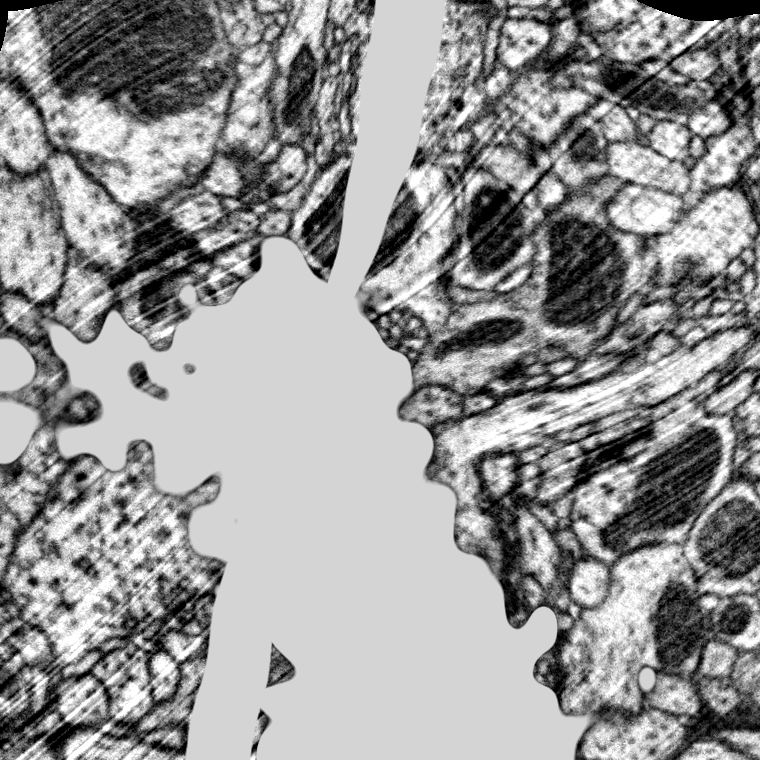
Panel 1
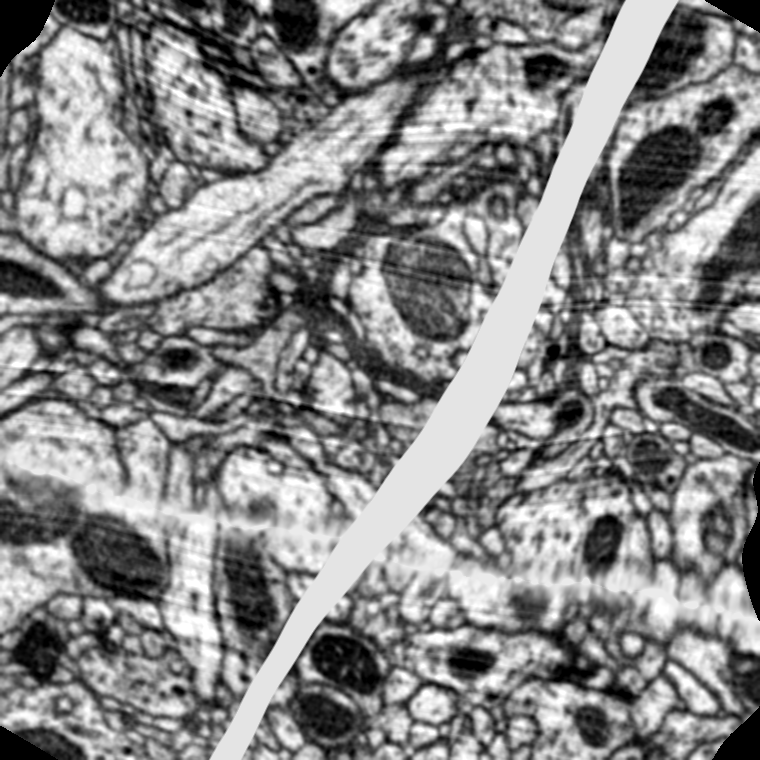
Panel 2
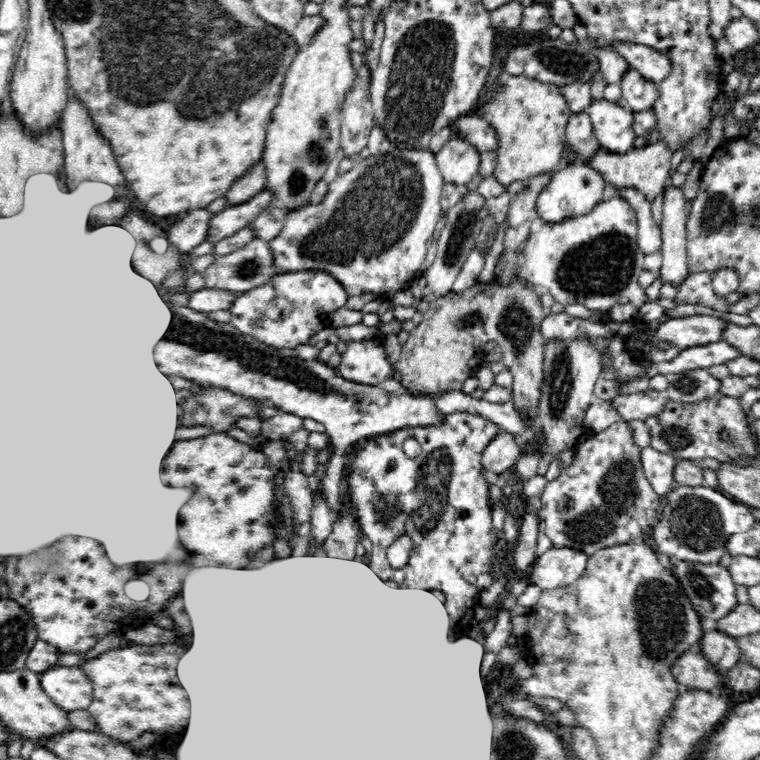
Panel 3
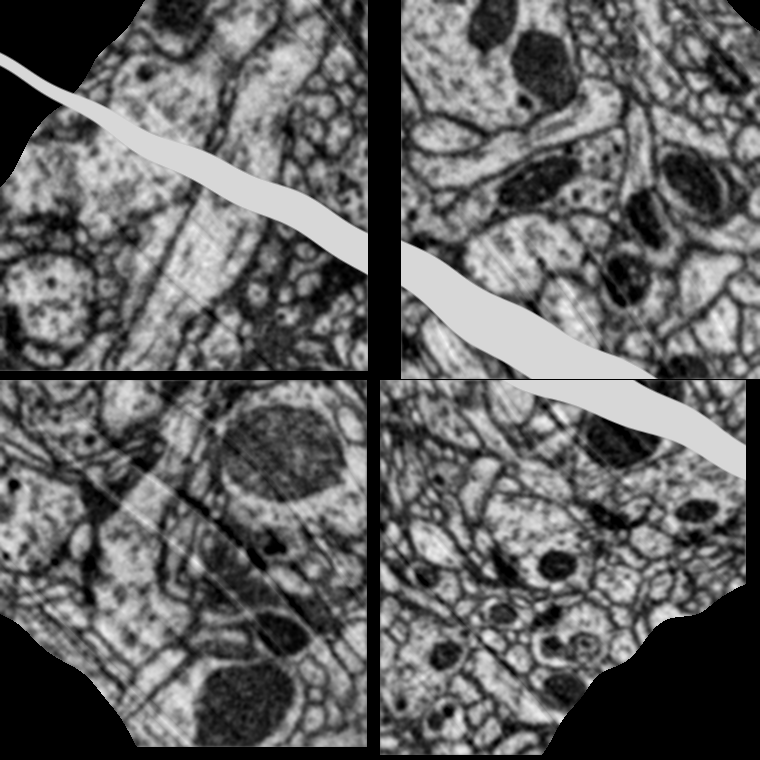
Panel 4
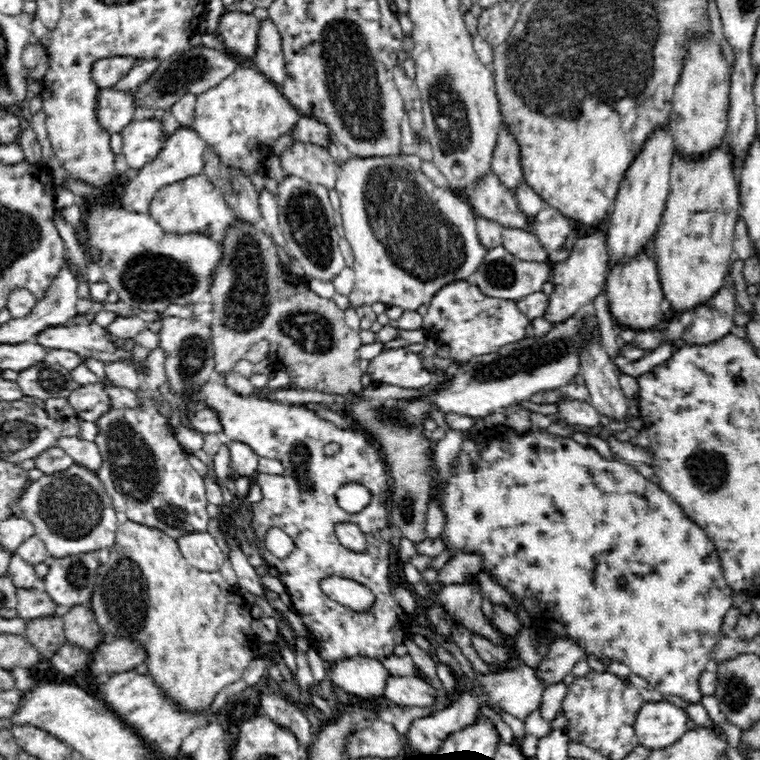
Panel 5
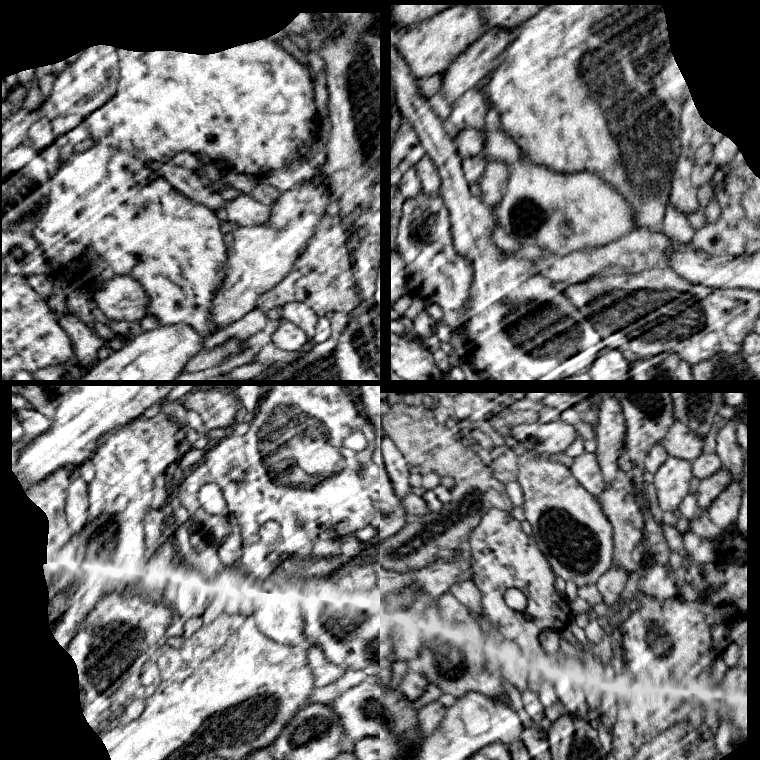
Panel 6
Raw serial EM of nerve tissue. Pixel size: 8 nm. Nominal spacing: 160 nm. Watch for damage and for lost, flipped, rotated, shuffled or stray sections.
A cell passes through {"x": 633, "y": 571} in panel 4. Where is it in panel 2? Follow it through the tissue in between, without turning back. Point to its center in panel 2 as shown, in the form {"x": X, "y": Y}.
{"x": 661, "y": 615}

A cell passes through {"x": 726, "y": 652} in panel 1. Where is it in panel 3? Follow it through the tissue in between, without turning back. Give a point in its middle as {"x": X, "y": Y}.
{"x": 720, "y": 650}

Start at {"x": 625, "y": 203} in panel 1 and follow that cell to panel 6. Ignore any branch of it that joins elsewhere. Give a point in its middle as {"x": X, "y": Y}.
{"x": 584, "y": 469}

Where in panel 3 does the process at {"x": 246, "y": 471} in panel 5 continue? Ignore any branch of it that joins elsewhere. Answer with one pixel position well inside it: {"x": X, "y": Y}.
{"x": 501, "y": 454}

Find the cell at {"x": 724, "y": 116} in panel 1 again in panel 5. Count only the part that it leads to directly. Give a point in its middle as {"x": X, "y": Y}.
{"x": 114, "y": 111}

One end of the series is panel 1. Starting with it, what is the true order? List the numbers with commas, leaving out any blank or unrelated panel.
1, 5, 3, 6, 2, 4

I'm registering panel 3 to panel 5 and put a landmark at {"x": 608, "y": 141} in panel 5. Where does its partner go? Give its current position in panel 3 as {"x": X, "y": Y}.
{"x": 140, "y": 150}

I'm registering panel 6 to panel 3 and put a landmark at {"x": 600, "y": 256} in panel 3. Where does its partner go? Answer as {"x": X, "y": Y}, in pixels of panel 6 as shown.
{"x": 580, "y": 545}

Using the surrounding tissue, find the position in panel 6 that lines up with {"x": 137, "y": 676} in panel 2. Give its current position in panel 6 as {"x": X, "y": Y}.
{"x": 743, "y": 202}

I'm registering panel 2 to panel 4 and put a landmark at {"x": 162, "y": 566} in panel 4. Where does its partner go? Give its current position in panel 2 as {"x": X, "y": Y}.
{"x": 483, "y": 133}

